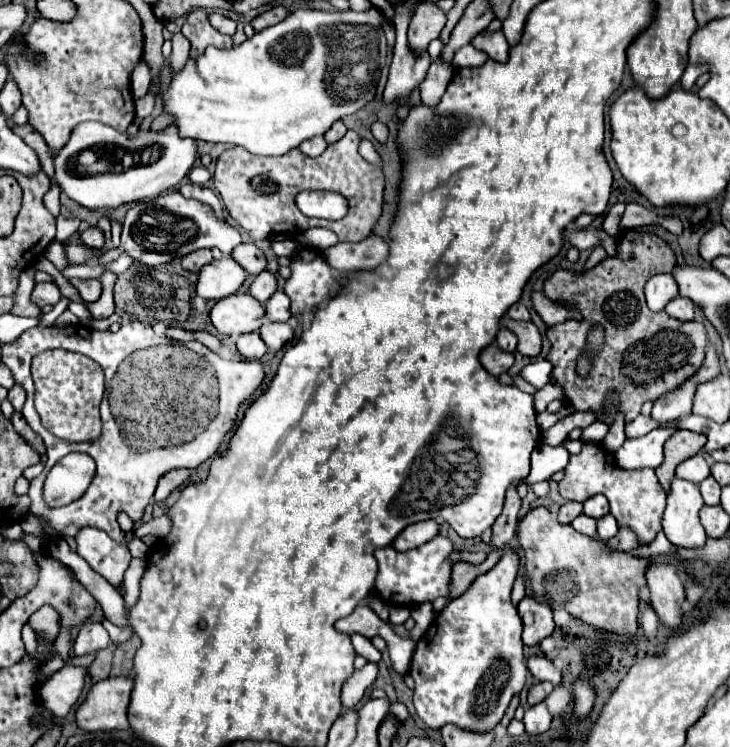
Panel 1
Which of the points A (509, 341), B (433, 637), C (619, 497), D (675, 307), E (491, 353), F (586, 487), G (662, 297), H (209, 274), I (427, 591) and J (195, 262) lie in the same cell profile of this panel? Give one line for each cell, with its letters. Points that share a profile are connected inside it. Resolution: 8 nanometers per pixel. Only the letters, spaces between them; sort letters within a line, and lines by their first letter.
A
B
C F
D
E
G
H
I
J

